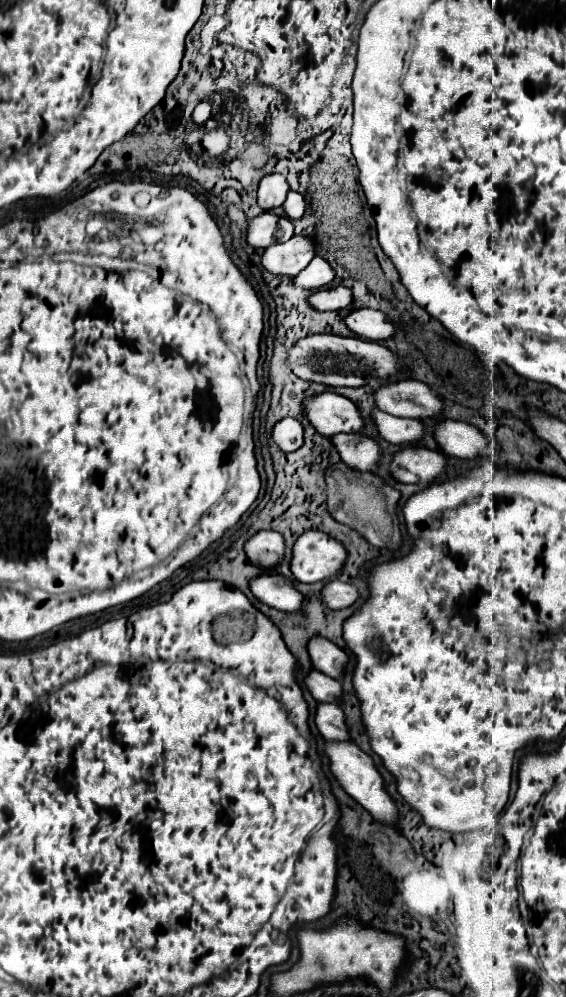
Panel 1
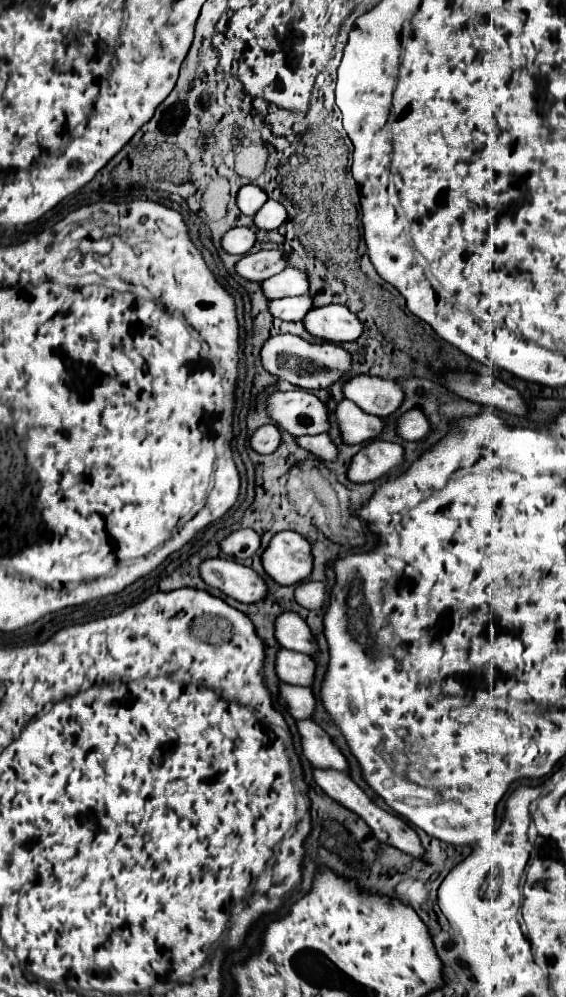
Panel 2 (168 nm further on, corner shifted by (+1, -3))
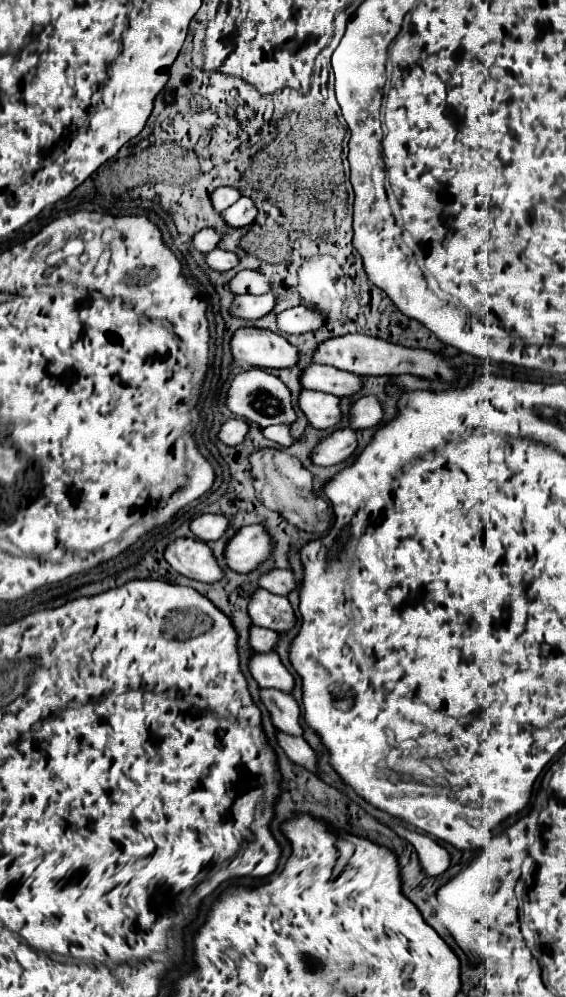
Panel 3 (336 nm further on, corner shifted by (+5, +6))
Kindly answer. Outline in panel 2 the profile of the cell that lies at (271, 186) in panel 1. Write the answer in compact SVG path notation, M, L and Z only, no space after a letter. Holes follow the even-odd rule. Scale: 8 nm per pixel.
M243 185L237 191L237 207L243 215L255 215L255 211L267 201L267 193L257 185Z

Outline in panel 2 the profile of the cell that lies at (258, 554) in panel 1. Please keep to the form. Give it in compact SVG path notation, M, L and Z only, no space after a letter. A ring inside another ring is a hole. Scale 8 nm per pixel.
M237 529L219 541L219 549L233 559L249 559L259 551L259 535L253 529Z

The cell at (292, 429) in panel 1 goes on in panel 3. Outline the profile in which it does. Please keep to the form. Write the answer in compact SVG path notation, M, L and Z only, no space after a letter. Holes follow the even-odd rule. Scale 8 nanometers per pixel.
M233 418L227 420L221 430L219 430L219 438L227 444L227 446L237 446L241 444L249 434L249 424L243 418Z

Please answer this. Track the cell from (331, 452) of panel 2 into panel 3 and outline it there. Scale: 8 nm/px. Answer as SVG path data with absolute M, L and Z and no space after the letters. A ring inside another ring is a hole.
M279 424L279 426L267 426L267 428L263 428L263 434L265 434L265 438L269 438L269 440L281 444L281 446L295 444L295 438L291 436L291 428L283 426L283 424Z

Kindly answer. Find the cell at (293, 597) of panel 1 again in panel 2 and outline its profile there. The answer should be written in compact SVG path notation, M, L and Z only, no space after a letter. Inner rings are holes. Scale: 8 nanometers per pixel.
M205 559L199 565L199 577L223 595L241 603L255 603L263 595L263 579L249 567L231 559Z

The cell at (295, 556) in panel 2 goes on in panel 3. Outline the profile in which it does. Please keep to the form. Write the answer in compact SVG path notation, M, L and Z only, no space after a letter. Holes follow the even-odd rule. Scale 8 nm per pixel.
M245 526L225 548L225 566L235 572L253 572L259 564L271 558L273 538L265 526Z

